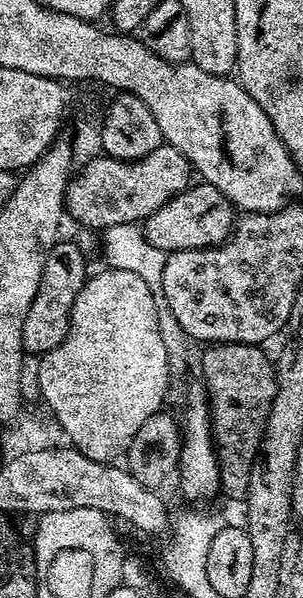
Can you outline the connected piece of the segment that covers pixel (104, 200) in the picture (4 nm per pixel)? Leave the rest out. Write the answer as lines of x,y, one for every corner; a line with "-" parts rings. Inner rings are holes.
162,144
155,148
155,152
134,162
100,157
91,159
82,170
80,167
65,187
68,217
73,217
79,225
90,226
97,232
104,232
115,224
144,223
146,218
163,208
163,204
188,190
191,185
189,161
174,146
168,144

